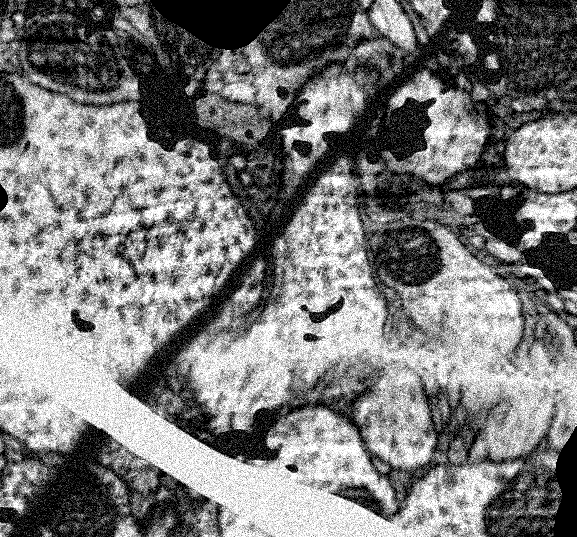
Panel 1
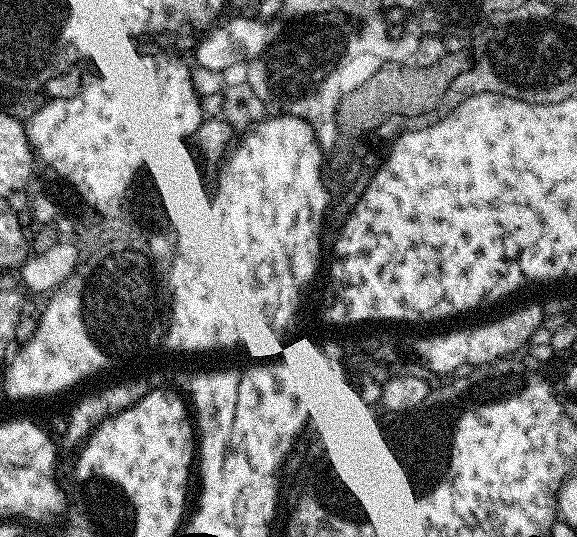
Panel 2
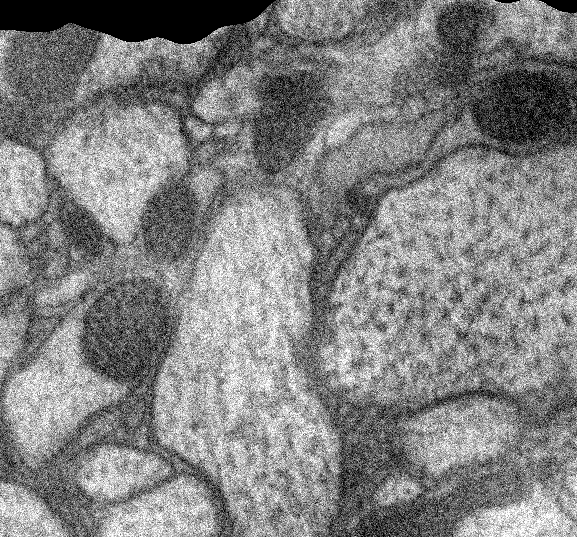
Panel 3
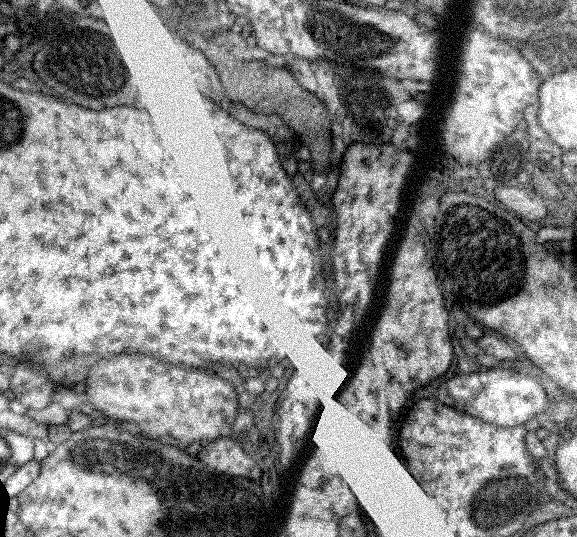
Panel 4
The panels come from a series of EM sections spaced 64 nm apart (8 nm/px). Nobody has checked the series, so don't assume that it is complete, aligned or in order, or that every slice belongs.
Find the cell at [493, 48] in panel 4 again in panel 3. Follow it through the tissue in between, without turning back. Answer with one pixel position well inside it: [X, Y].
[111, 167]

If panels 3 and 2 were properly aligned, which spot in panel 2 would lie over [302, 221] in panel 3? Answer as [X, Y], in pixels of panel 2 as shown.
[313, 165]

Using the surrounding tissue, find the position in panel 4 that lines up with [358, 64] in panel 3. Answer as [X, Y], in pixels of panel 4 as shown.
[286, 8]

